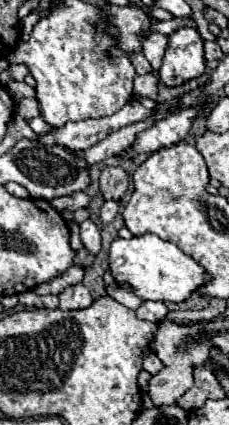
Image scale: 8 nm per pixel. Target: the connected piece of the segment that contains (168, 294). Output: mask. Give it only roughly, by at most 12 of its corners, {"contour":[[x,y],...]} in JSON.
{"contour":[[156,234],[114,238],[108,268],[142,300],[182,302],[208,282]]}

